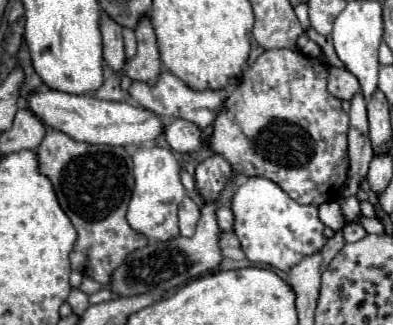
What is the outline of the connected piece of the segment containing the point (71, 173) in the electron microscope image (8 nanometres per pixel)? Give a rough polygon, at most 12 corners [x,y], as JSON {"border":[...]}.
{"border":[[47,130],[37,156],[77,230],[71,268],[107,288],[147,244],[121,146]]}

